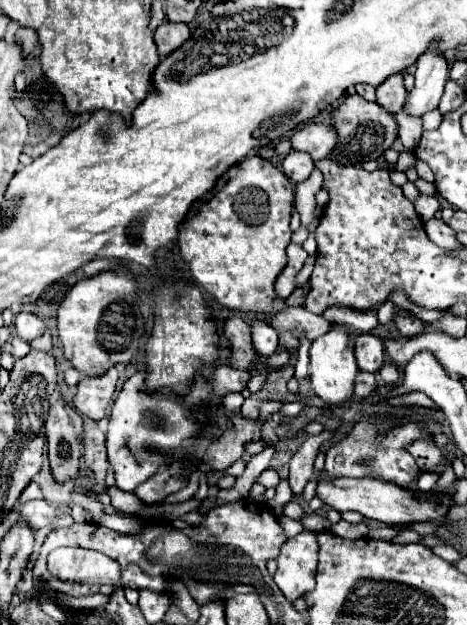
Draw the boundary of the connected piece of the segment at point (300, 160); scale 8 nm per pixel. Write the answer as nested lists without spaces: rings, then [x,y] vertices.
[[[291,152],[285,160],[283,160],[283,172],[285,176],[293,182],[293,184],[299,184],[299,182],[305,182],[311,172],[313,172],[313,160],[309,154],[305,152]]]

